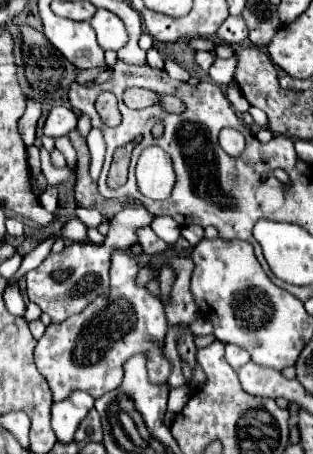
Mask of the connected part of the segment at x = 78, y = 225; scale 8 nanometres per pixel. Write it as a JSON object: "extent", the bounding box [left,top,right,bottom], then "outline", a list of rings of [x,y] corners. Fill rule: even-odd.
{"extent":[61,219,86,241],"outline":[[[72,219],[64,225],[61,235],[72,241],[86,241],[86,225],[79,219]]]}

